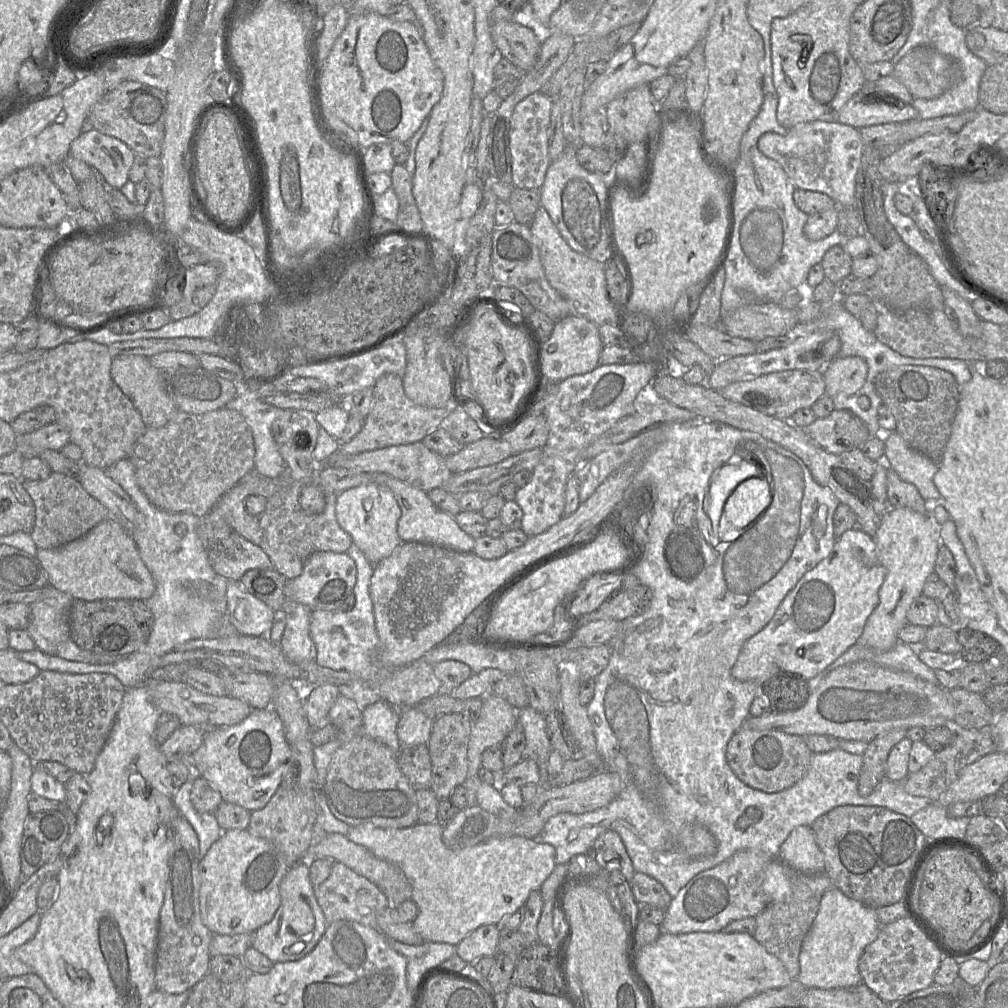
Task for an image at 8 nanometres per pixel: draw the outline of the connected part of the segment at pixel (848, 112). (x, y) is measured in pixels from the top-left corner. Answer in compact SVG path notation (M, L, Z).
M860 91L853 96L839 111L836 121L857 129L886 123L902 123L917 118L917 111L912 104L894 107L888 104L863 104Z

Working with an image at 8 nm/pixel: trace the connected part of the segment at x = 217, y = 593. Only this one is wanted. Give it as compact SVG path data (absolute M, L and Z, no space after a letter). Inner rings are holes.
M128 458L117 461L104 469L104 472L130 496L144 518L143 529L133 529L131 537L155 582L153 595L145 600L154 617L149 638L138 651L109 664L70 661L45 654L37 648L17 652L17 657L34 664L40 671L112 674L124 687L132 688L144 684L147 676L158 667L158 659L169 651L190 640L217 637L220 624L224 619L228 620L226 590L229 580L217 574L208 561L202 543L203 518L185 512L165 512L153 505L138 486L134 465ZM197 581L205 581L211 585L208 598L198 595L192 589L192 584Z

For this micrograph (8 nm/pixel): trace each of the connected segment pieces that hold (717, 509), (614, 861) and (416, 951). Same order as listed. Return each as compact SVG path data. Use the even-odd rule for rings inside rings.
M742 459L721 466L713 474L710 489L711 504L708 508L713 523L713 533L710 535L718 535L719 520L728 497L741 482L753 477L750 473L759 473L763 477L762 467L757 461Z
M607 830L601 833L594 842L593 850L594 858L601 870L619 871L629 883L631 882L635 870L617 832Z
M389 939L389 944L407 960L406 978L408 989L412 992L411 998L431 968L457 954L456 945L448 943L423 942L420 945L408 945Z

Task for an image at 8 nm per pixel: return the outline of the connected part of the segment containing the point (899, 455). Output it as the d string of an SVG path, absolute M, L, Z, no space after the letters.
M897 432L884 435L884 462L899 477L912 483L929 504L941 502L941 494L933 482L938 462L913 450Z

